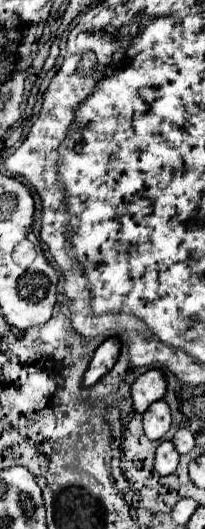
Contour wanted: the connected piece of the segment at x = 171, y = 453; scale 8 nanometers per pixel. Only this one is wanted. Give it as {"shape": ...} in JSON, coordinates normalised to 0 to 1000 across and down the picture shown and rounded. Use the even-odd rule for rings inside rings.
{"shape":[[[795,834],[756,856],[756,890],[776,898],[834,898],[863,887],[863,875],[873,875],[873,856],[854,853],[844,837]]]}

